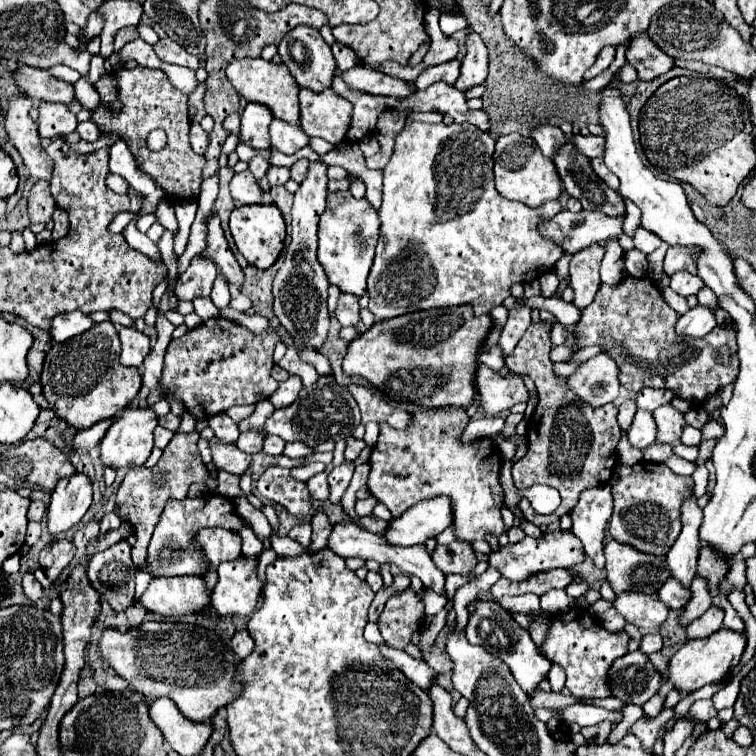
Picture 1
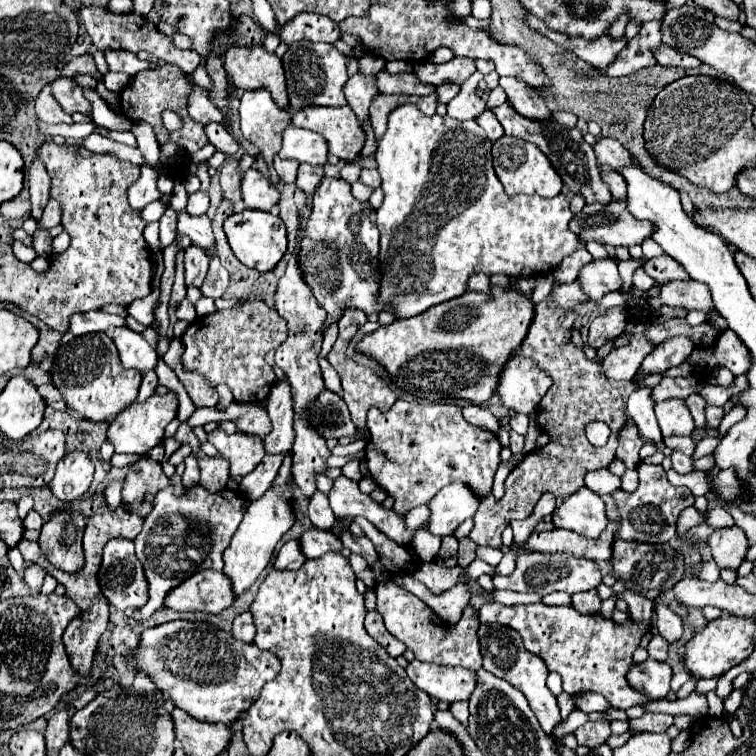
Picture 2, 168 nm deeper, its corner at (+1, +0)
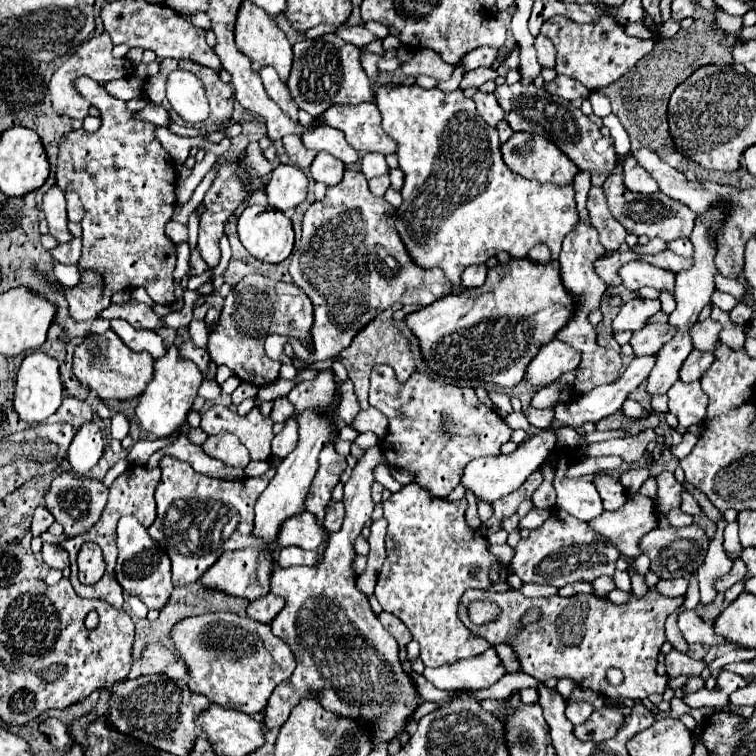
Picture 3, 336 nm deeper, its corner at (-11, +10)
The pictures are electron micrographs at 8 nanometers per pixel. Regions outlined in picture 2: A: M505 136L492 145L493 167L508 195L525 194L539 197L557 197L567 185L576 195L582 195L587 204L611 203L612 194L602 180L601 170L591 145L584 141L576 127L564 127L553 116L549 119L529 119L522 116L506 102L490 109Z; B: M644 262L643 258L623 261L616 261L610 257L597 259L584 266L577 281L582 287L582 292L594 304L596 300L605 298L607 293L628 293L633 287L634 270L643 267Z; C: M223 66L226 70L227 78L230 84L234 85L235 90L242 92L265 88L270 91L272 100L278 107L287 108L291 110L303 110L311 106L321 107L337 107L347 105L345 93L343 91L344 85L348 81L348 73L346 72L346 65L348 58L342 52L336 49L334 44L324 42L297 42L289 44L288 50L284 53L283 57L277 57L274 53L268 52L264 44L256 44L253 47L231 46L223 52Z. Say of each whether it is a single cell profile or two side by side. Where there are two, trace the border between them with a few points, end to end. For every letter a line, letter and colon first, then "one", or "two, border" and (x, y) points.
A: two, border (505, 136), (516, 136), (533, 143), (549, 161), (563, 185)
B: two, border (617, 261), (616, 266), (622, 279), (623, 291)
C: two, border (281, 58), (285, 83), (289, 108)

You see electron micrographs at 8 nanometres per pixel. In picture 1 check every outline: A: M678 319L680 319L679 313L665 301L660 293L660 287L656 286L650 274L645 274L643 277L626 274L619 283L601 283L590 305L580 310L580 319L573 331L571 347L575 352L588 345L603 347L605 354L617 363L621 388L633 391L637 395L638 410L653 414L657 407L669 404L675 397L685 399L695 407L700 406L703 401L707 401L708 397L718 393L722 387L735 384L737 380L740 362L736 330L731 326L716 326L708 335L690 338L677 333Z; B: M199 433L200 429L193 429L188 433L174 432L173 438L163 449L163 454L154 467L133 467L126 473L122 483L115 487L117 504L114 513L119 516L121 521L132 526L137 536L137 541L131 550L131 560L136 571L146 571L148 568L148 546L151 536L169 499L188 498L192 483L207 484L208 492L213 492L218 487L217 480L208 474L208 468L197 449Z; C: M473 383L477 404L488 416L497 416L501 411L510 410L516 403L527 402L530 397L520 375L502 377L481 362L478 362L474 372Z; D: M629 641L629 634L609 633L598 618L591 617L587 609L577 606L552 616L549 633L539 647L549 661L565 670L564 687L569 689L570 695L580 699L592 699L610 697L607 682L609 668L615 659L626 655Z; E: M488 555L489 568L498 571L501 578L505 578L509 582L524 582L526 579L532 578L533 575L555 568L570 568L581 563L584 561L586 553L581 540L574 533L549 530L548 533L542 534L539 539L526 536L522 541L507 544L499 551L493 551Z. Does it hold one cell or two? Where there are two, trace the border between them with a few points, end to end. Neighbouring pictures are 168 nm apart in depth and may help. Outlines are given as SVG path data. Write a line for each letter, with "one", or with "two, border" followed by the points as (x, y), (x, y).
A: two, border (636, 394), (644, 386), (648, 386), (664, 387), (671, 390), (676, 396)
B: one
C: one
D: one
E: one

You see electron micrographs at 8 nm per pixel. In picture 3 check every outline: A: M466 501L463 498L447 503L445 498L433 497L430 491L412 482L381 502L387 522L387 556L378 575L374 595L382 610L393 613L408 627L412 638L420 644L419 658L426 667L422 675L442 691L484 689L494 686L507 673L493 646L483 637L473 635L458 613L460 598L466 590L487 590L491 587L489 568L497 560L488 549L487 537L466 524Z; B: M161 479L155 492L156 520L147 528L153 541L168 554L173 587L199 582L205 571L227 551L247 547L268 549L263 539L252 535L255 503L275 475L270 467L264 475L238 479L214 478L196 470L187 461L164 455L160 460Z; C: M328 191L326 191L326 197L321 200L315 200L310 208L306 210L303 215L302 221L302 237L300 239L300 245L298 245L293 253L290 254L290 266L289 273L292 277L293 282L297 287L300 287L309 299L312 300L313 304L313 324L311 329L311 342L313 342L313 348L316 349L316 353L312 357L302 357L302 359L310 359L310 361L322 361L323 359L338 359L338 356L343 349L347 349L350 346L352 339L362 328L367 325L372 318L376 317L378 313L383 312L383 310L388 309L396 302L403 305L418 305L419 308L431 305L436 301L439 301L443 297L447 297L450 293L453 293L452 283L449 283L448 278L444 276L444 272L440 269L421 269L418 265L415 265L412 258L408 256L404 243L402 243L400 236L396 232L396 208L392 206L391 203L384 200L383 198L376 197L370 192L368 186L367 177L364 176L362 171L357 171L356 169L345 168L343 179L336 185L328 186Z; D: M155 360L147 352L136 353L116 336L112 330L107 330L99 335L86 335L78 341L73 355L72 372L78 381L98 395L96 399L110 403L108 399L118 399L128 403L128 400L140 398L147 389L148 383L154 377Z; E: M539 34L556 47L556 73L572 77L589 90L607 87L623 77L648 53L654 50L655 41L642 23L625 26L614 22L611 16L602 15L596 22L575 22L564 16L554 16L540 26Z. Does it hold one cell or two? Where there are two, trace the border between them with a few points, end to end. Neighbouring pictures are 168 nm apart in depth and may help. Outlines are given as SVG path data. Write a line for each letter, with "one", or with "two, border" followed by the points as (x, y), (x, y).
A: two, border (490, 647), (478, 655), (463, 657), (440, 666), (426, 667)
B: one
C: one
D: one
E: two, border (624, 26), (623, 29), (630, 36), (650, 39)

